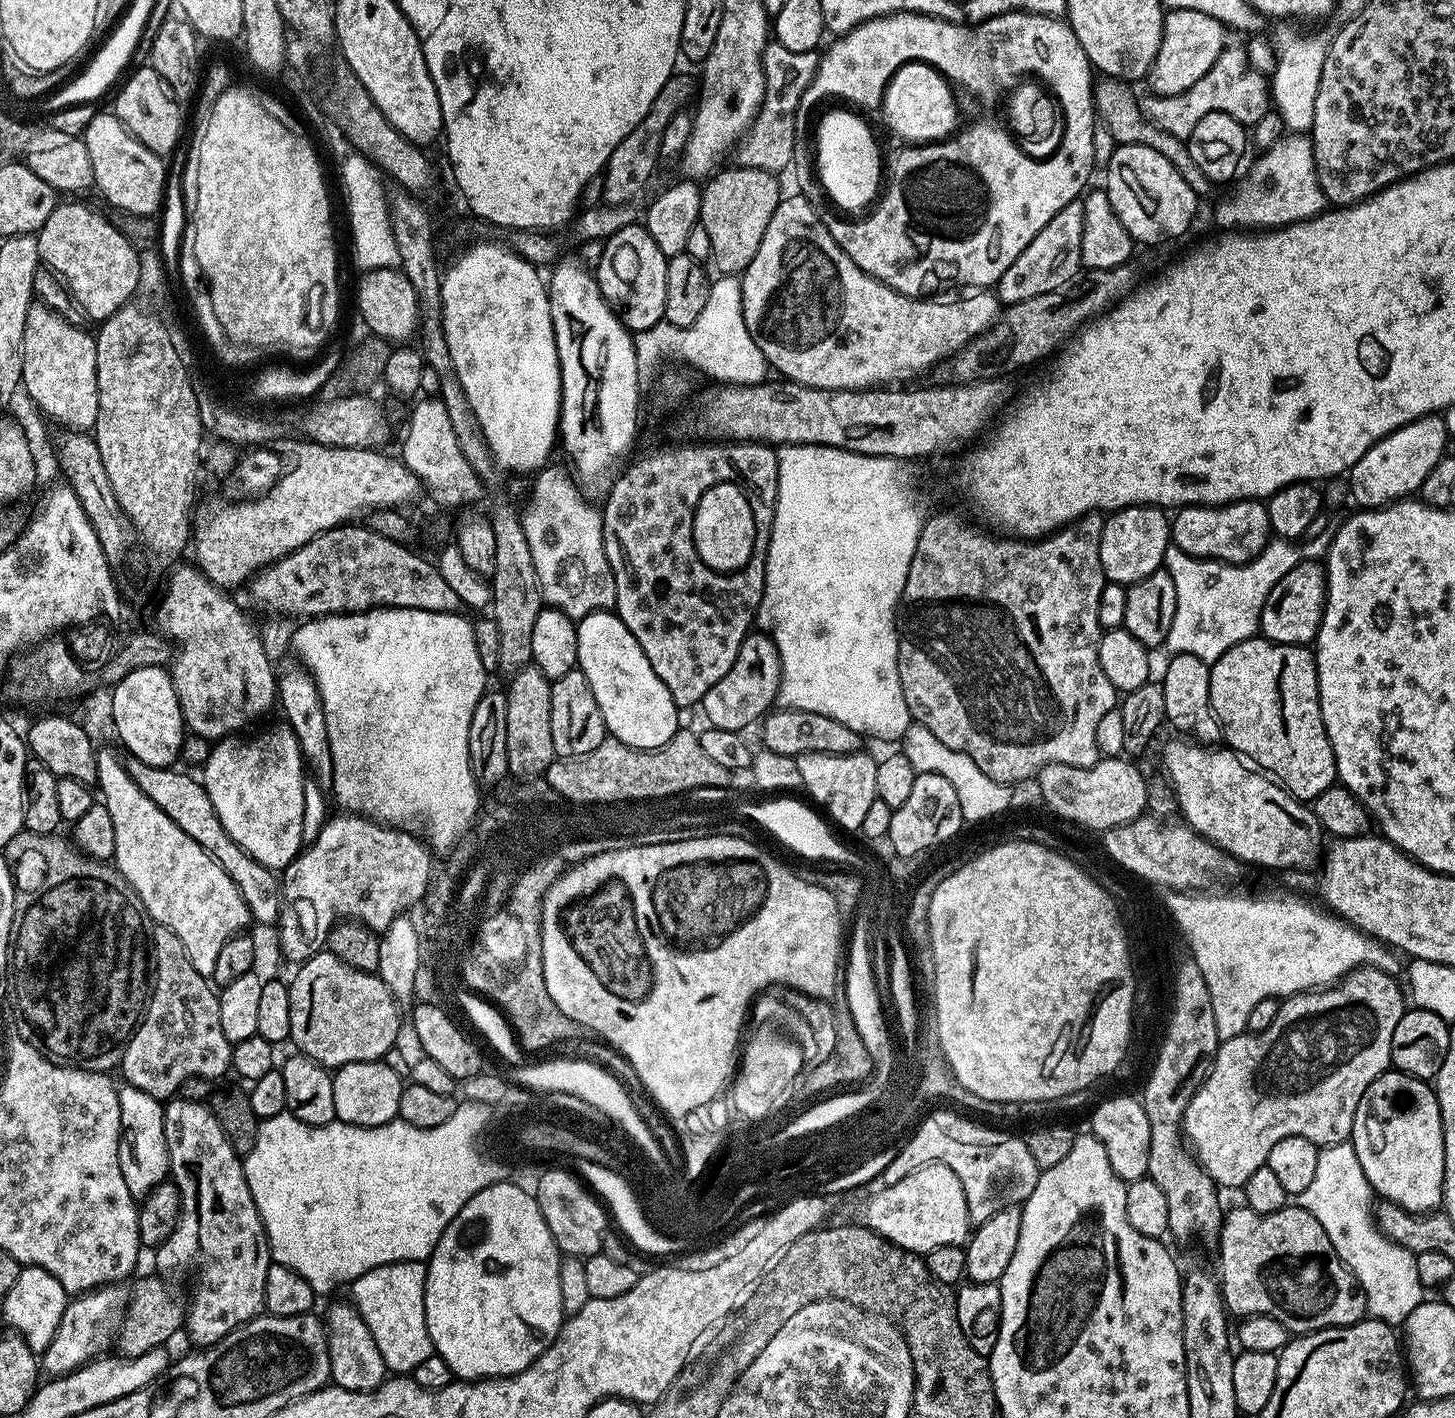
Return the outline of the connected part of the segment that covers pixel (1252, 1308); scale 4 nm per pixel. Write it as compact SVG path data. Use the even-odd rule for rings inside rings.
M1247 1206L1239 1207L1223 1217L1218 1237L1220 1291L1224 1294L1224 1307L1233 1317L1269 1316L1282 1322L1282 1326L1292 1334L1345 1328L1365 1319L1368 1303L1364 1291L1349 1268L1338 1258L1336 1248L1330 1238L1326 1238L1326 1230L1322 1230L1322 1222L1318 1222L1314 1214L1299 1206L1285 1206L1274 1214L1263 1216Z

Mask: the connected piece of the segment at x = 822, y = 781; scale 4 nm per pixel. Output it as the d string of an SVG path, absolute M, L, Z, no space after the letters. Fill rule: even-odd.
M861 750L851 752L850 754L802 754L796 757L796 765L798 766L798 774L802 774L803 791L808 791L826 811L832 815L830 817L833 825L841 824L844 828L853 828L859 830L862 821L866 818L866 814L870 807L870 802L877 800L876 783L878 782L878 763L877 757L874 755L867 756L867 751Z

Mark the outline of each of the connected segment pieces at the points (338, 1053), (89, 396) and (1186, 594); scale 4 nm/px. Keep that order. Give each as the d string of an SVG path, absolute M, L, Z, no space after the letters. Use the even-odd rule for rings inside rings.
M333 952L314 954L299 965L296 977L288 984L290 994L290 1040L296 1043L303 1055L329 1070L346 1066L350 1062L367 1060L383 1061L391 1048L397 1047L400 1036L400 1012L390 990L381 982L379 975L363 972L354 966L346 966L342 958Z
M34 302L28 308L26 314L26 326L22 334L22 346L20 347L20 361L22 362L22 374L20 379L22 381L23 391L28 391L28 396L49 416L52 420L57 420L58 423L64 424L65 429L73 432L88 432L95 429L96 419L98 418L98 374L96 373L96 338L91 331L82 329L76 324L72 324L66 318L62 318L53 308L49 308L43 302Z
M1327 535L1304 540L1301 544L1283 538L1272 538L1262 554L1258 554L1247 564L1199 560L1197 556L1169 546L1164 555L1163 567L1167 568L1170 578L1174 578L1176 609L1166 641L1168 651L1172 654L1194 654L1211 662L1226 654L1230 646L1253 639L1260 627L1262 606L1270 590L1274 590L1274 586L1278 586L1283 576L1290 574L1290 570L1294 570L1294 566L1298 566L1301 560L1319 561L1327 553L1328 542Z

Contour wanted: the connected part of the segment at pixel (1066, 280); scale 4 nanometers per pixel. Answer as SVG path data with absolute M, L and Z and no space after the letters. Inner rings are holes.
M1083 199L1062 206L1036 237L1014 258L1010 270L994 285L995 295L1001 305L1007 306L1026 302L1026 298L1038 298L1038 294L1050 294L1054 290L1071 285L1081 271L1080 251L1082 250L1082 222L1084 221Z

